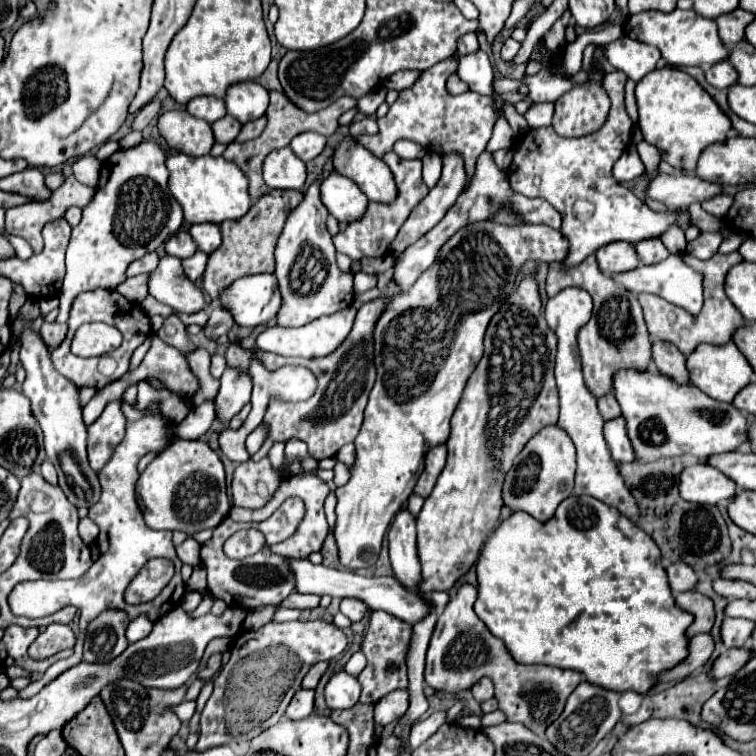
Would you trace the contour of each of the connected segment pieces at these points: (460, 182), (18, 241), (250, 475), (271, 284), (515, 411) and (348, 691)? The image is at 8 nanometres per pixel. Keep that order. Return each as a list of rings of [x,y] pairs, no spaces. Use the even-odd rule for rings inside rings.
[[[456,152],[446,154],[446,156],[444,156],[442,178],[440,178],[438,186],[430,190],[430,194],[412,210],[412,214],[408,216],[408,220],[402,224],[398,236],[396,236],[394,242],[392,242],[392,254],[394,254],[394,256],[400,256],[410,244],[414,244],[418,238],[422,238],[428,230],[432,230],[432,228],[444,218],[444,214],[448,212],[448,208],[456,202],[456,198],[458,198],[458,194],[464,190],[464,186],[466,186],[466,170],[464,170],[464,160],[462,160],[462,156],[456,154]]]
[[[2,233],[4,236],[6,236],[13,246],[16,256],[22,260],[27,260],[30,258],[30,256],[33,255],[33,250],[30,247],[30,245],[21,237],[13,236],[8,233]]]
[[[268,458],[260,462],[244,462],[234,470],[232,504],[240,508],[258,510],[274,496],[284,476],[276,472]]]
[[[258,274],[236,280],[222,290],[220,304],[226,308],[238,326],[254,328],[266,324],[278,314],[282,298],[278,294],[278,282],[274,274]]]
[[[524,276],[518,288],[506,298],[500,310],[492,316],[486,338],[484,338],[484,356],[478,362],[476,370],[466,382],[464,394],[452,416],[452,432],[446,442],[448,462],[432,490],[426,498],[422,512],[418,516],[418,554],[422,562],[422,590],[426,594],[434,590],[448,592],[460,576],[474,564],[480,554],[484,540],[496,528],[502,510],[502,478],[510,470],[512,460],[522,452],[526,442],[540,432],[544,426],[556,424],[558,420],[558,388],[554,378],[558,338],[544,320],[542,300],[538,292],[538,282],[534,276]]]
[[[342,670],[342,672],[334,674],[326,684],[326,704],[332,710],[352,708],[360,698],[360,690],[362,688],[356,682],[356,678]]]

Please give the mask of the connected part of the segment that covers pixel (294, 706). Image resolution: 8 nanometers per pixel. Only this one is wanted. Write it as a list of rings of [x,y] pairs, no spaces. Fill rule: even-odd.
[[[298,690],[290,702],[290,706],[286,708],[286,716],[290,720],[302,720],[306,718],[314,708],[314,690]]]

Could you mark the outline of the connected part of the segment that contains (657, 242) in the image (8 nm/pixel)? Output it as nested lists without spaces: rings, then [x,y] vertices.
[[[654,238],[650,242],[640,242],[634,248],[636,248],[642,264],[658,264],[670,256],[670,252],[666,250],[666,246],[662,244],[660,238]]]

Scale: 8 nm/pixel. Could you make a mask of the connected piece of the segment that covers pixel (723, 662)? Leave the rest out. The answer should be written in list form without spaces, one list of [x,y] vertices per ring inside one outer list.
[[[746,646],[742,648],[728,648],[716,662],[714,662],[714,668],[712,668],[712,676],[716,680],[724,678],[724,676],[730,676],[730,674],[736,674],[752,656],[752,650],[748,650]]]

